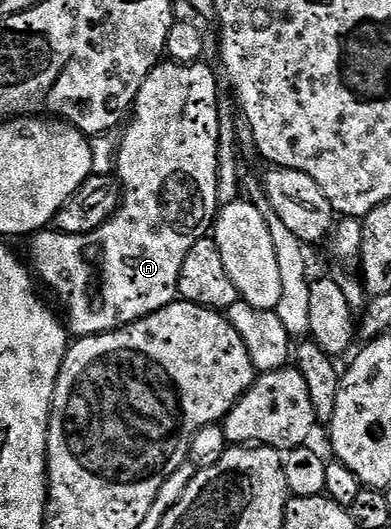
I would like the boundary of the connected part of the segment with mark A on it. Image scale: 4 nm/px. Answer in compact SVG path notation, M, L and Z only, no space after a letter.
M167 59L156 65L153 71L149 71L145 83L141 83L141 91L135 96L133 116L130 118L130 121L132 120L131 126L129 126L129 121L126 128L122 130L122 133L124 132L123 141L121 137L117 145L117 180L123 191L123 200L118 211L101 228L94 229L91 233L82 233L72 237L66 235L54 235L55 237L35 235L30 238L30 268L42 284L44 281L63 300L64 310L62 309L62 312L65 314L66 324L76 338L96 337L98 333L113 333L117 329L126 329L135 321L153 315L153 311L161 311L161 307L172 305L179 297L181 263L185 263L185 255L189 255L193 243L197 243L201 238L212 232L215 218L221 208L219 200L219 118L221 110L219 110L219 81L215 78L214 71L203 64L183 65L179 61Z

